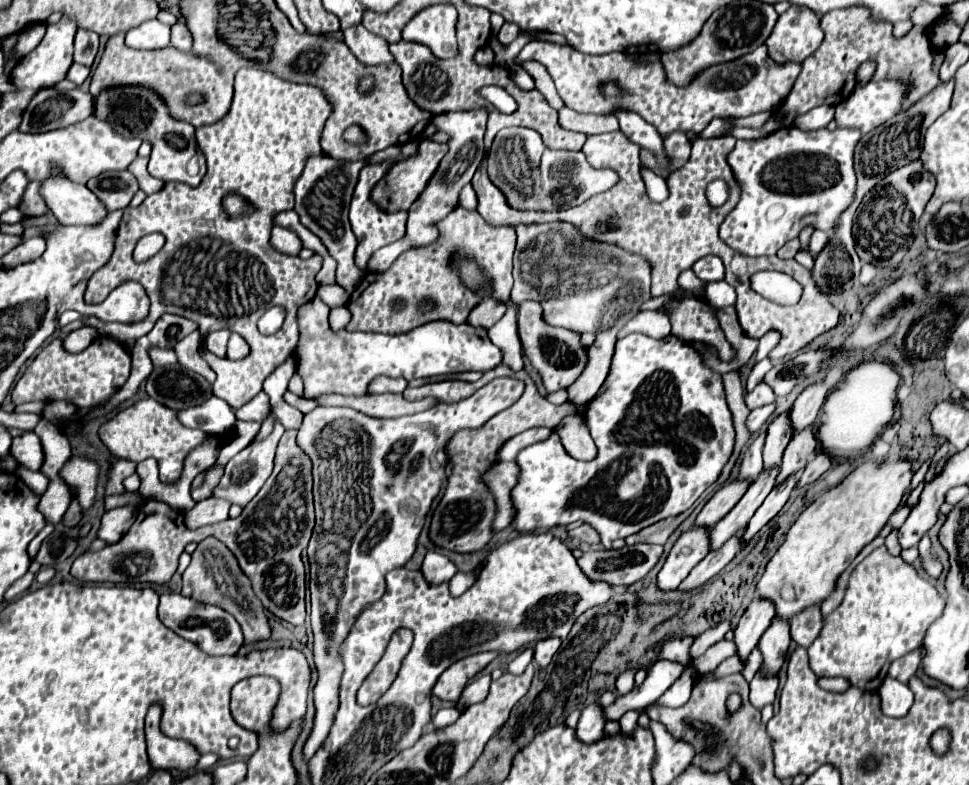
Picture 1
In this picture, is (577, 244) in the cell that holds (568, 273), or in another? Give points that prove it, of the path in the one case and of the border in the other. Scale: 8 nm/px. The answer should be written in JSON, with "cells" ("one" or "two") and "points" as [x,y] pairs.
{"cells":"one","points":[[576,259]]}

